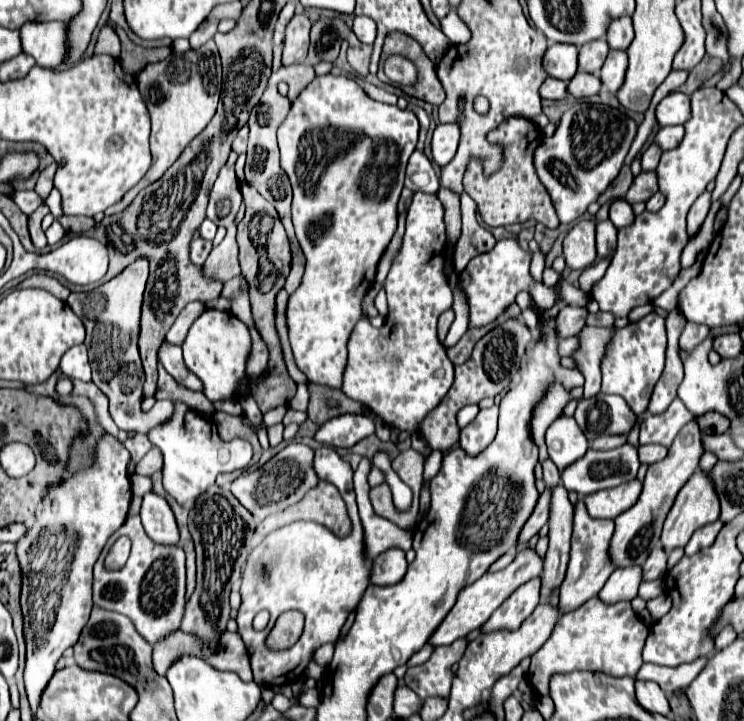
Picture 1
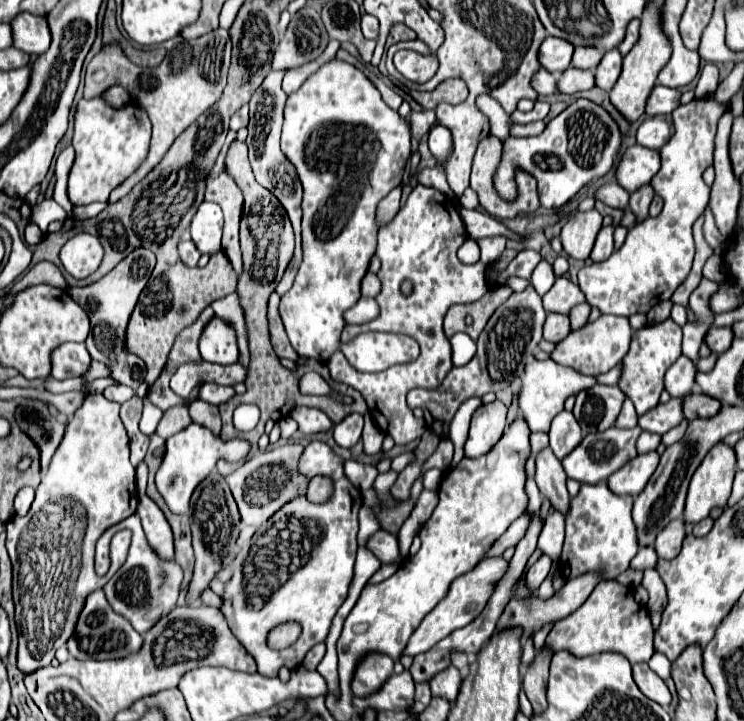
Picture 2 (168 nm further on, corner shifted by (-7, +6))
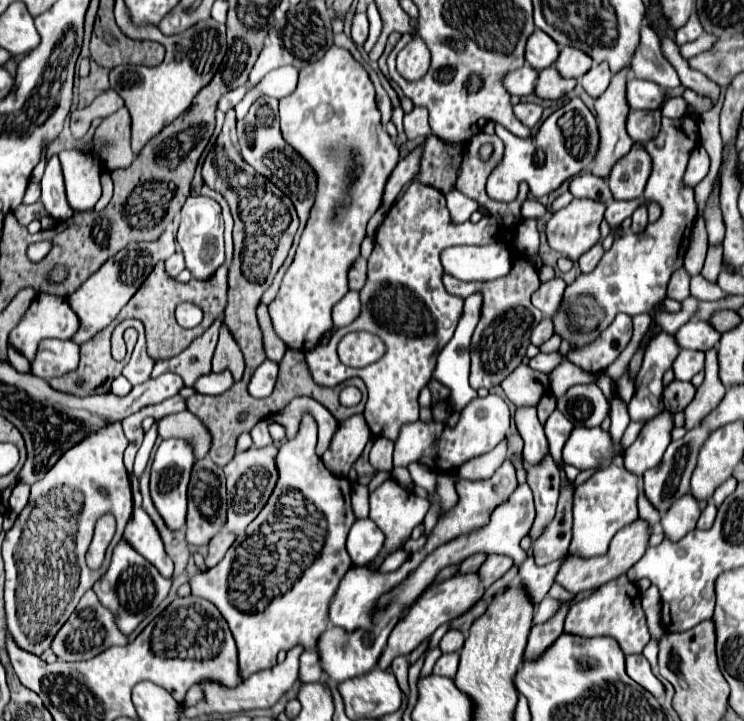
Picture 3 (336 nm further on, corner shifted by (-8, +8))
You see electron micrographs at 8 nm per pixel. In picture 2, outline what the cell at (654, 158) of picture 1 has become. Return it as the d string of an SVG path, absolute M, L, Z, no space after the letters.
M633 145L625 151L619 167L617 167L617 181L621 187L625 187L629 193L639 189L641 185L649 183L653 175L659 171L659 151Z

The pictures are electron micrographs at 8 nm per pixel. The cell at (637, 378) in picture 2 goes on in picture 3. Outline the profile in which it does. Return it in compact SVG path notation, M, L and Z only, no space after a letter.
M660 333L654 337L646 349L642 369L636 377L636 393L628 403L628 415L632 421L648 421L658 415L662 405L662 375L672 367L678 355L678 345L674 345L674 337L668 333Z

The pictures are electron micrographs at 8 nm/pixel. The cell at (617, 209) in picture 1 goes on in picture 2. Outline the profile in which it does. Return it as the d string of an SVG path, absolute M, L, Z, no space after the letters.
M617 183L603 185L597 191L597 199L601 199L605 205L609 205L613 209L627 209L629 207L629 191L625 191Z

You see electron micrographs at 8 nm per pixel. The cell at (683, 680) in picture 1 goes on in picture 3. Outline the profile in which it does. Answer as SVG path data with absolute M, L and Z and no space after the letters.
M650 639L648 641L648 645L644 647L644 657L650 661L652 671L658 673L658 663L656 663L656 657L658 657L658 641L656 639Z

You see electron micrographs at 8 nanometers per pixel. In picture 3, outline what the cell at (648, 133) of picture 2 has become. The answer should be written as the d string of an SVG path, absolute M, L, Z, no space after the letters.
M630 111L626 119L626 133L636 141L636 143L646 143L654 133L658 133L660 125L660 111Z

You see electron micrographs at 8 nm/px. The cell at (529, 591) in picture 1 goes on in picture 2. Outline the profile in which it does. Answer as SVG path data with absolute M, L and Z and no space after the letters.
M543 555L533 567L529 567L527 579L525 579L525 585L527 585L529 591L537 591L537 589L539 589L539 585L543 583L543 579L545 579L547 573L549 573L549 567L551 567L549 555Z

